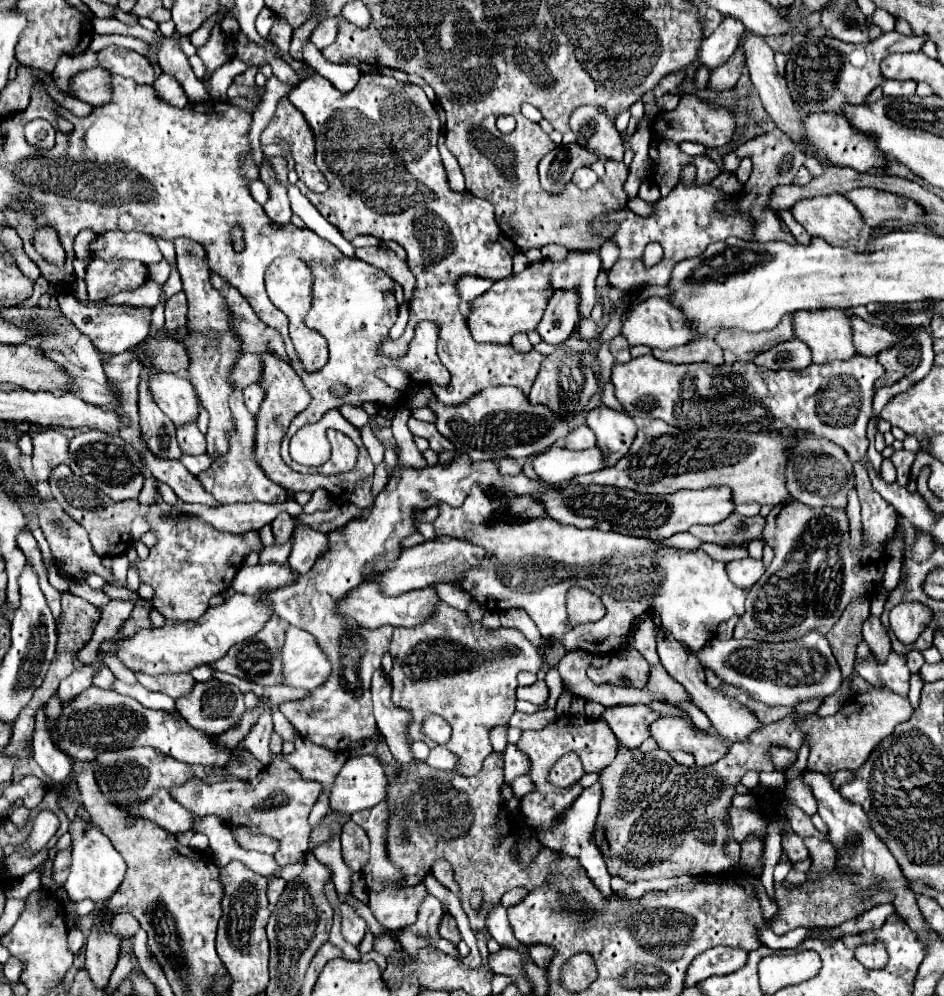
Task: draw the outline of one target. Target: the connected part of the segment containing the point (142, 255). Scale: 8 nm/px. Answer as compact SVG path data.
M104 232L94 240L94 244L90 244L90 248L94 260L140 260L144 264L162 260L162 252L156 246L154 236L146 232Z

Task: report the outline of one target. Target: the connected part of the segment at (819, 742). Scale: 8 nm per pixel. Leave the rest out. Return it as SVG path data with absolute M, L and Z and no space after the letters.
M870 688L868 692L860 692L860 694L852 694L848 700L850 706L844 708L844 712L836 712L834 716L826 716L820 718L816 714L806 716L800 722L802 732L808 736L808 746L810 746L810 758L808 758L808 768L814 772L836 772L836 770L856 770L860 768L860 764L864 764L870 756L870 752L876 748L876 744L884 738L890 736L890 732L894 730L896 724L908 721L914 710L907 696L900 696L894 692L888 692L888 688Z

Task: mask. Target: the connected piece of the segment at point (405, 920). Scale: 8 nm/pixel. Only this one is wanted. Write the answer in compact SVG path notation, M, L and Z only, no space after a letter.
M376 804L376 808L368 808L364 812L356 812L350 816L358 826L364 828L364 832L370 838L370 862L362 868L362 874L366 878L368 884L368 897L370 910L376 916L376 920L390 928L390 930L402 930L408 928L416 922L418 916L418 906L420 900L428 894L424 884L418 886L406 886L404 884L404 872L400 872L400 868L396 868L390 860L388 860L388 850L386 850L386 830L388 830L388 804Z

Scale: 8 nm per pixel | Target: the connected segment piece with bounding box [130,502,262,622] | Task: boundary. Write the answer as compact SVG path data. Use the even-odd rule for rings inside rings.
M160 502L148 506L148 520L152 532L158 538L156 548L150 548L148 558L130 564L138 570L140 582L154 588L154 608L168 620L198 620L208 610L208 600L214 594L222 594L230 588L238 568L242 566L248 552L260 552L262 544L256 532L232 536L214 530L200 518L180 518L176 522L164 520L162 516L170 510L168 504Z

